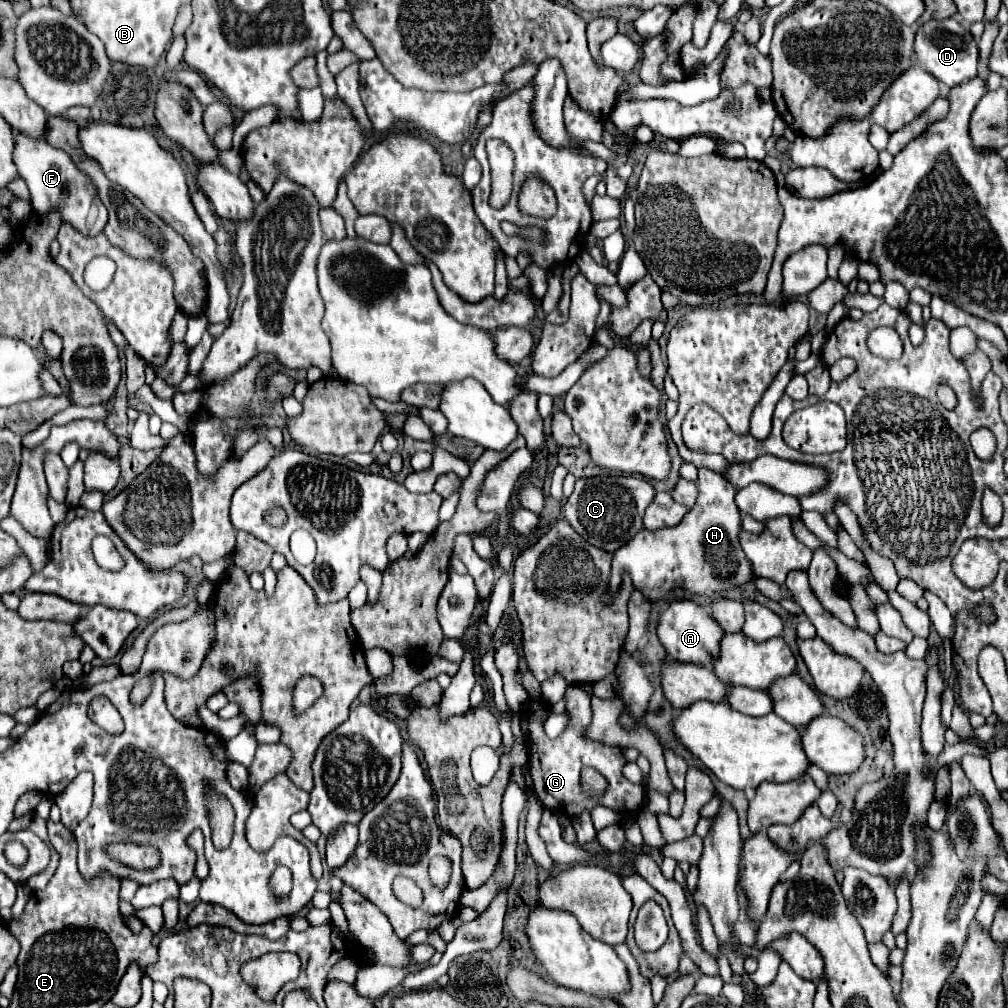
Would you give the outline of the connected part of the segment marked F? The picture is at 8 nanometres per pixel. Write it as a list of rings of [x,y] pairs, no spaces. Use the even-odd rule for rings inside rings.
[[[16,132],[16,148],[14,148],[14,162],[18,166],[20,178],[30,188],[32,194],[32,208],[36,214],[44,216],[50,212],[58,212],[64,224],[70,224],[84,236],[96,236],[104,230],[108,220],[108,210],[100,202],[100,196],[92,184],[92,180],[78,170],[72,162],[70,154],[50,146],[46,140],[32,140],[20,132]]]

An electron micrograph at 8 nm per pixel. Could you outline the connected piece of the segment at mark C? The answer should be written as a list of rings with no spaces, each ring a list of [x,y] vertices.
[[[604,474],[592,478],[580,478],[574,494],[564,502],[562,514],[570,526],[590,544],[606,552],[616,552],[632,536],[644,528],[644,512],[654,500],[654,488],[632,474]]]

